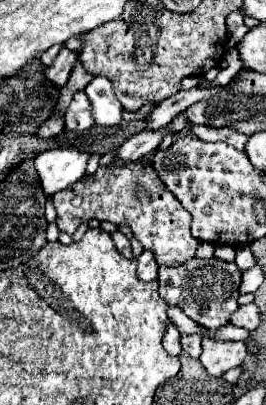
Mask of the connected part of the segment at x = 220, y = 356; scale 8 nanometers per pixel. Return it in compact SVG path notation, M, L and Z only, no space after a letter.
M203 339L203 353L201 353L199 361L203 363L203 367L207 369L207 373L211 377L221 377L229 369L239 367L245 361L247 353L249 353L249 349L247 349L245 341Z

